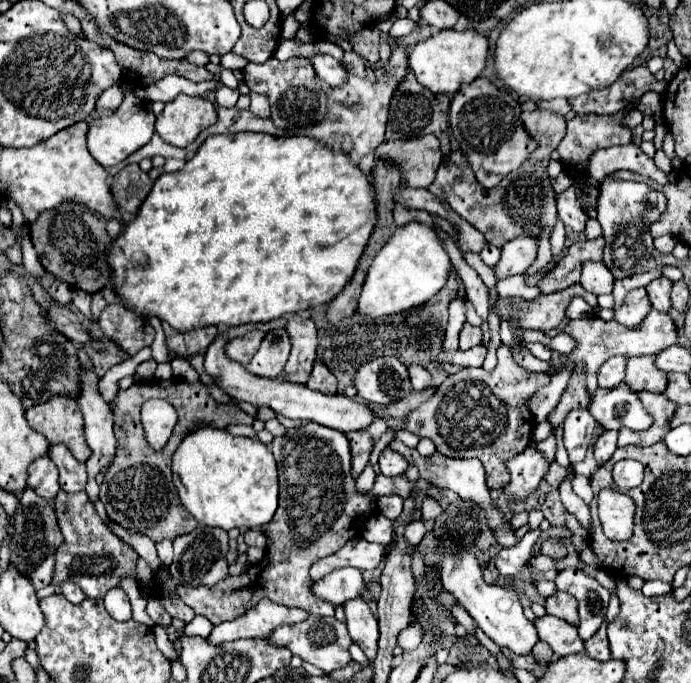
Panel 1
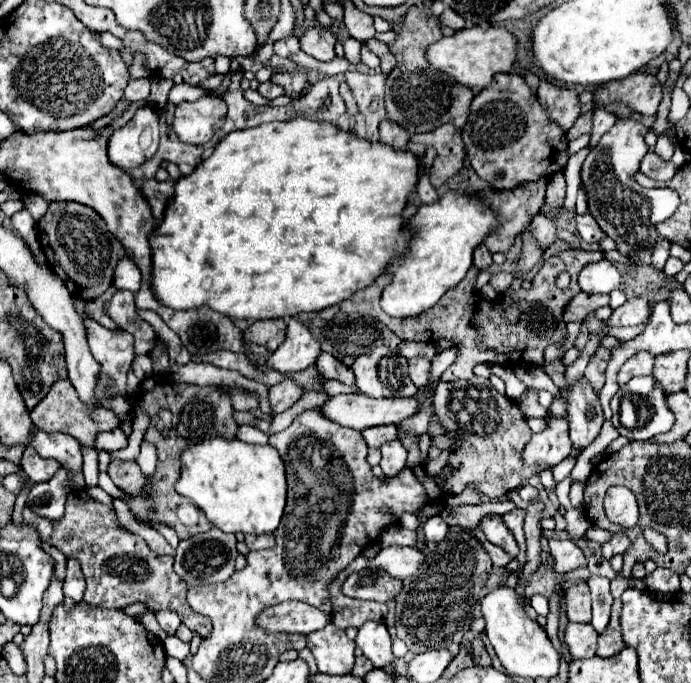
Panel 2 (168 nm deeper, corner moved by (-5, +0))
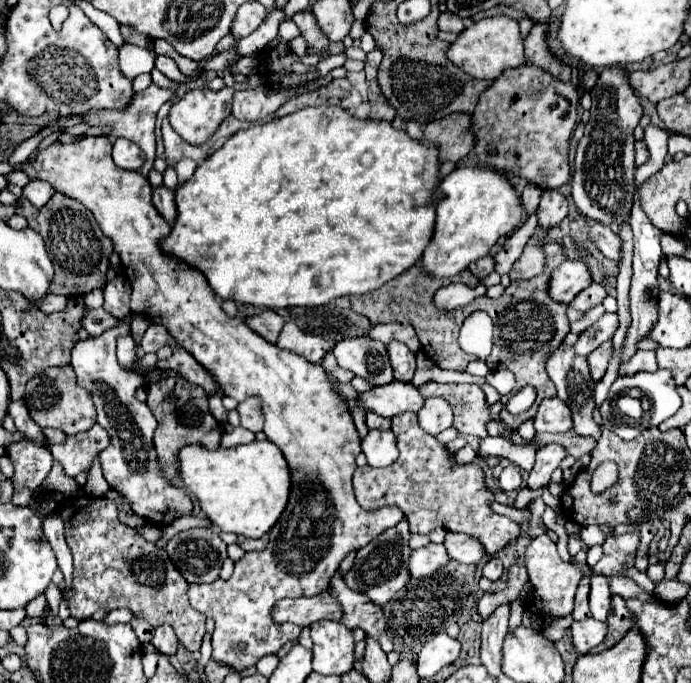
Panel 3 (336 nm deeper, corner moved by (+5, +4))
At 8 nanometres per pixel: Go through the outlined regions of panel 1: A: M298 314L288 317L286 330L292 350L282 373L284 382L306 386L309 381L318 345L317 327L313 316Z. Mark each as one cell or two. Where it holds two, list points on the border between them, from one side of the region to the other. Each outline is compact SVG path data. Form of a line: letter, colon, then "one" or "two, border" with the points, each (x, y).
A: one

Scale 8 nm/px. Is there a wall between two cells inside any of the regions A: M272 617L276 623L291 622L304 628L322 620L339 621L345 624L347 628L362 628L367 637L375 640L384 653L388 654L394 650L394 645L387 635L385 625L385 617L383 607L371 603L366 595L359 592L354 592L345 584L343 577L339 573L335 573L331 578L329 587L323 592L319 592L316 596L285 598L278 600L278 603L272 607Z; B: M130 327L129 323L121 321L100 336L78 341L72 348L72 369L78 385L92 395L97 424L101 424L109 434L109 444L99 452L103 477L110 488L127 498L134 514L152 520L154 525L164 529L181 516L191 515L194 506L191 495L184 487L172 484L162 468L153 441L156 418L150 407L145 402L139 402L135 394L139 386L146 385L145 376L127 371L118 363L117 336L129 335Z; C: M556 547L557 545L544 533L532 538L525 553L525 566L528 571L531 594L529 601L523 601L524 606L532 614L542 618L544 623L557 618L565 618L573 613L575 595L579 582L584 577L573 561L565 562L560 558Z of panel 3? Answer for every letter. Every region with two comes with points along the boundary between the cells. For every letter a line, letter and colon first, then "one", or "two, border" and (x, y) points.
A: two, border (330, 586), (332, 595), (341, 605), (342, 615), (339, 621)
B: one
C: one

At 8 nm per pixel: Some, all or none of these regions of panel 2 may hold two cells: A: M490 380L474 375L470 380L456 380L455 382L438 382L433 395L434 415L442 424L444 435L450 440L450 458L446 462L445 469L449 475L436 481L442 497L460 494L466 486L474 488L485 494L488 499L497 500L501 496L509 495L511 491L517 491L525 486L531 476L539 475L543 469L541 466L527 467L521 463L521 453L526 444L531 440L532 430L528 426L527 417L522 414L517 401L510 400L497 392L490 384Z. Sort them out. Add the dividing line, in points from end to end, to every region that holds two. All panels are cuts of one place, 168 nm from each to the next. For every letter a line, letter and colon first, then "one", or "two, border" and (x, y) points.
A: one

